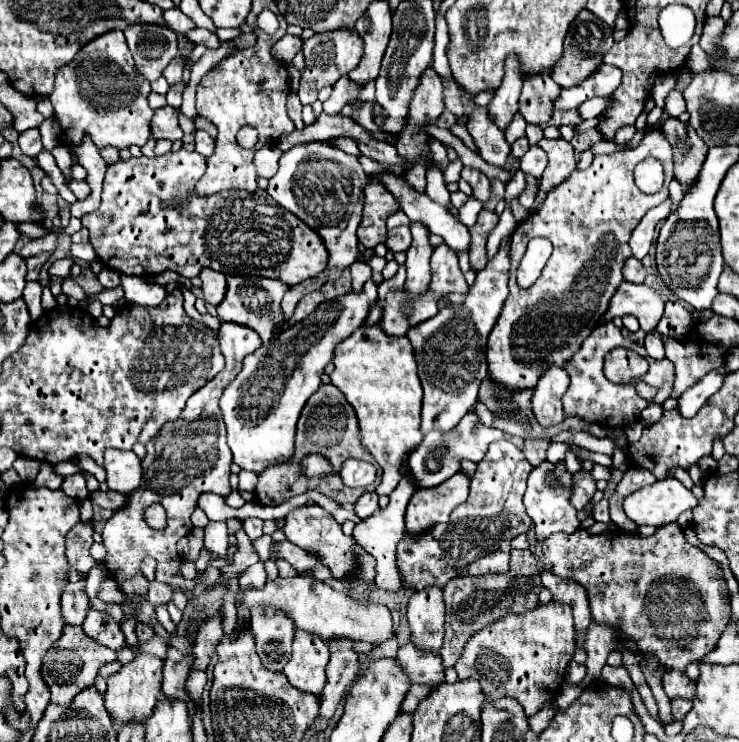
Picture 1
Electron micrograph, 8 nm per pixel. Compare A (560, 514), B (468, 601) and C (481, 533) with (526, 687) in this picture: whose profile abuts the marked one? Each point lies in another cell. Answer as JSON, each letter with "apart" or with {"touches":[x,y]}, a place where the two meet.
{"A":"apart","B":{"touches":[489,624]},"C":"apart"}

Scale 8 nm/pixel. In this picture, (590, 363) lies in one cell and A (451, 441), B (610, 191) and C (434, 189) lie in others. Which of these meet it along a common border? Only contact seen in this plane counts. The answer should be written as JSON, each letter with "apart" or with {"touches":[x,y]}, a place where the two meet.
{"A":"apart","B":{"touches":[582,342]},"C":"apart"}

